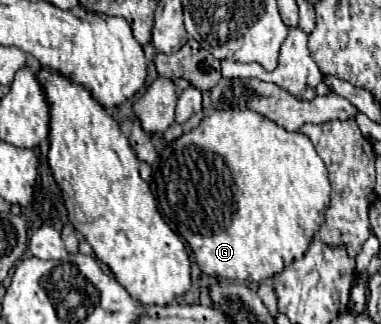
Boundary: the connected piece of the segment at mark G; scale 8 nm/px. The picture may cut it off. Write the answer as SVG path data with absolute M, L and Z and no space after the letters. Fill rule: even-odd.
M250 109L214 111L204 117L196 129L184 133L162 151L160 169L166 181L172 223L188 241L198 267L206 275L234 281L270 279L286 263L302 257L322 225L330 195L328 171L312 141L304 133L286 131Z

